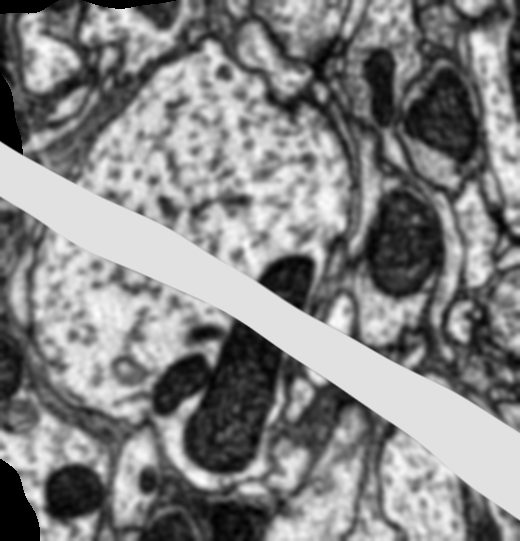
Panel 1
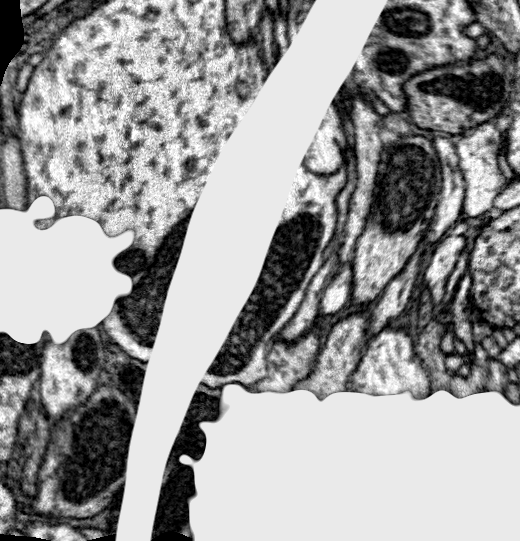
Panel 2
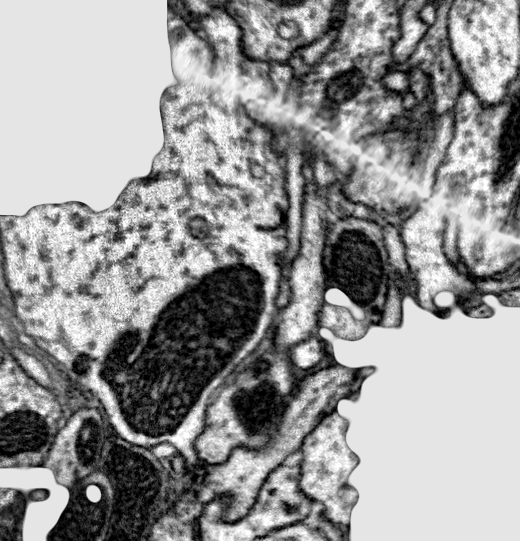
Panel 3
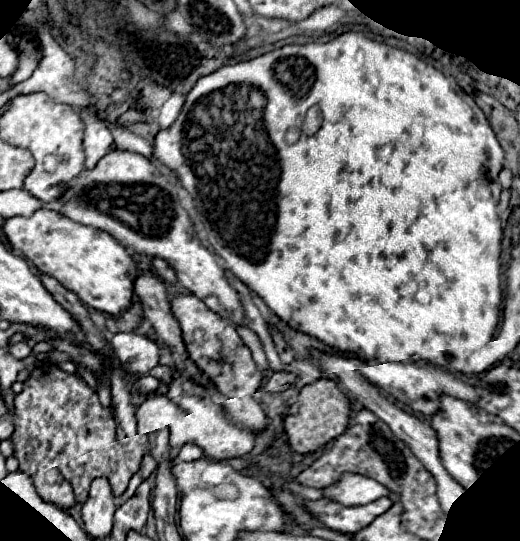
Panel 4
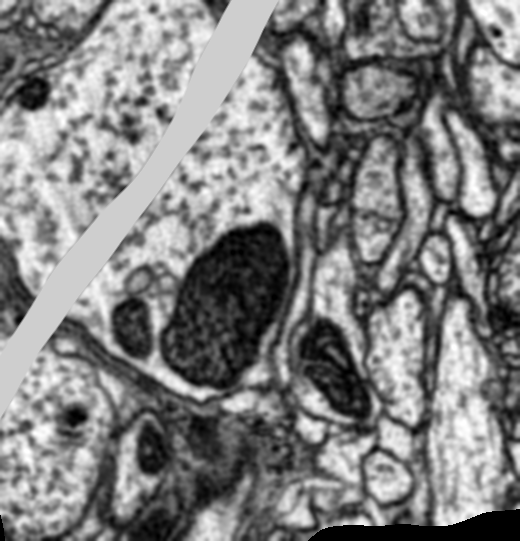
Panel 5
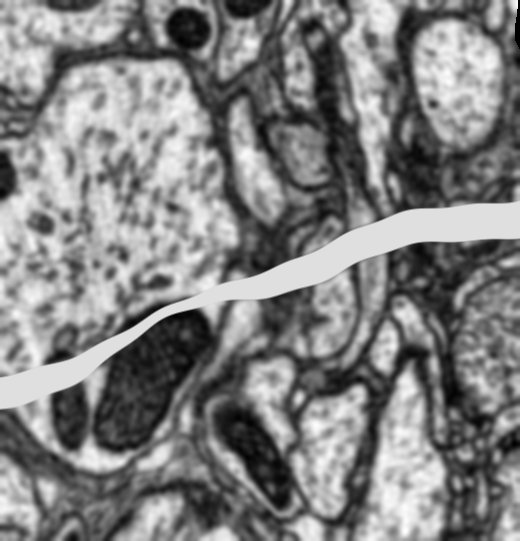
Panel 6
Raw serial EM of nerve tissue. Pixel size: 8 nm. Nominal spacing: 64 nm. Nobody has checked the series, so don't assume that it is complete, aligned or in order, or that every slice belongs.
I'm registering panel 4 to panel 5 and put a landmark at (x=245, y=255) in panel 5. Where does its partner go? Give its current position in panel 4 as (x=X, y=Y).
(x=251, y=217)

